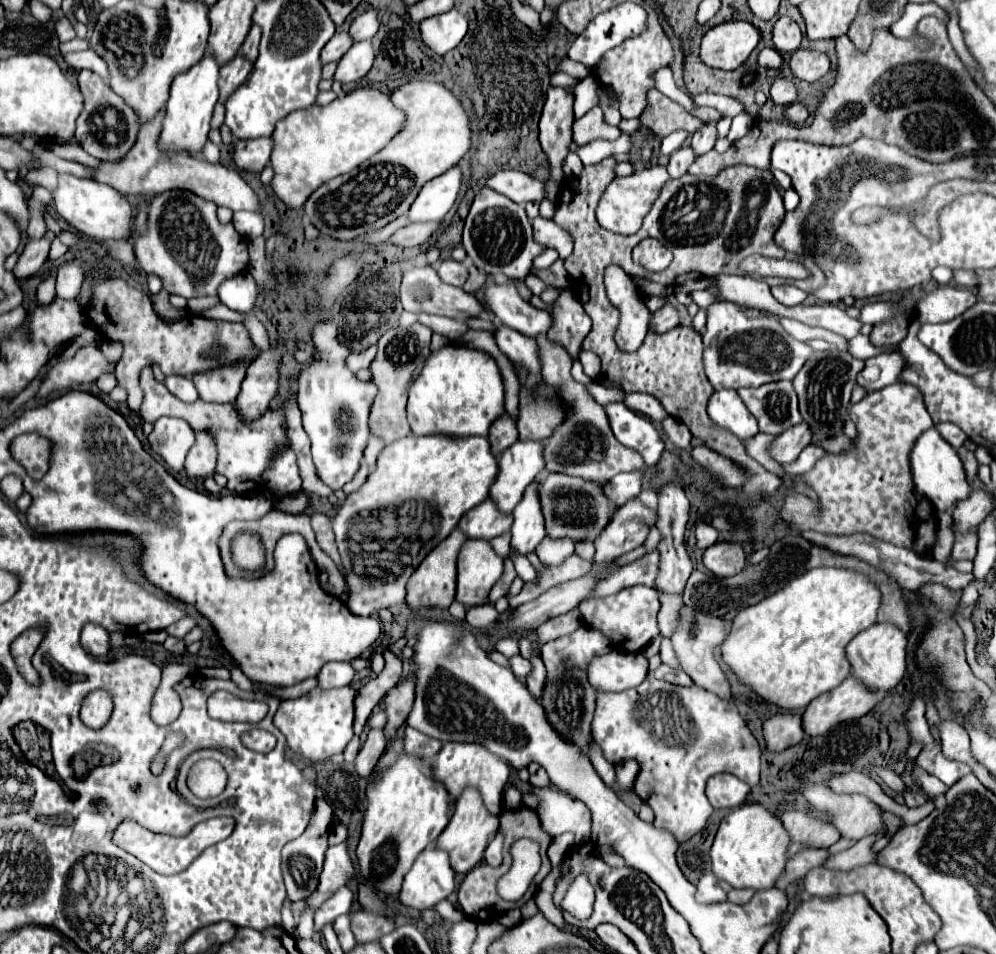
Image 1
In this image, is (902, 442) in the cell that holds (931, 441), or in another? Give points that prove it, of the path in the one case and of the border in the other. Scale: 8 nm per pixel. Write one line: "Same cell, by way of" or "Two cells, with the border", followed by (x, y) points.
Two cells, with the border (934, 425), (928, 428), (915, 441), (909, 455), (909, 461), (912, 480), (916, 490), (932, 503), (933, 509), (936, 512)

